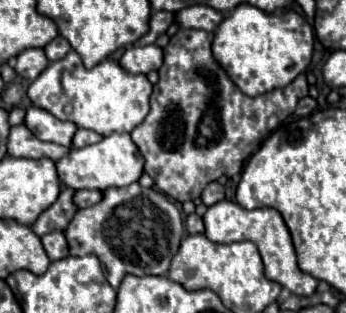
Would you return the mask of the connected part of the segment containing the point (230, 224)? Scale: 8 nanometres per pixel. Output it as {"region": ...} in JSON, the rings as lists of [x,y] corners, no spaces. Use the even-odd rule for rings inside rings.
{"region":[[[219,201],[213,207],[207,209],[205,217],[205,235],[215,241],[215,243],[233,243],[233,241],[253,241],[259,247],[263,265],[265,265],[265,277],[271,281],[277,281],[279,285],[287,287],[291,293],[295,295],[313,295],[319,281],[307,273],[303,273],[297,267],[295,261],[295,249],[293,249],[293,241],[291,241],[291,233],[281,217],[281,213],[277,213],[277,209],[271,207],[263,207],[263,209],[243,209],[237,203],[231,201]]]}

